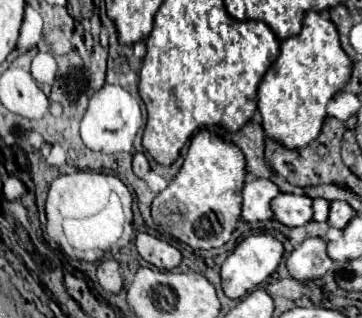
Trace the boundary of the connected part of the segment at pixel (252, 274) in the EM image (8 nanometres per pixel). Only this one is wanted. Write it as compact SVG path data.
M250 235L250 237L246 237L242 243L238 243L238 247L222 263L222 289L224 289L226 297L240 299L248 291L252 291L254 285L262 283L266 277L270 277L276 271L282 255L284 255L284 247L272 235Z

